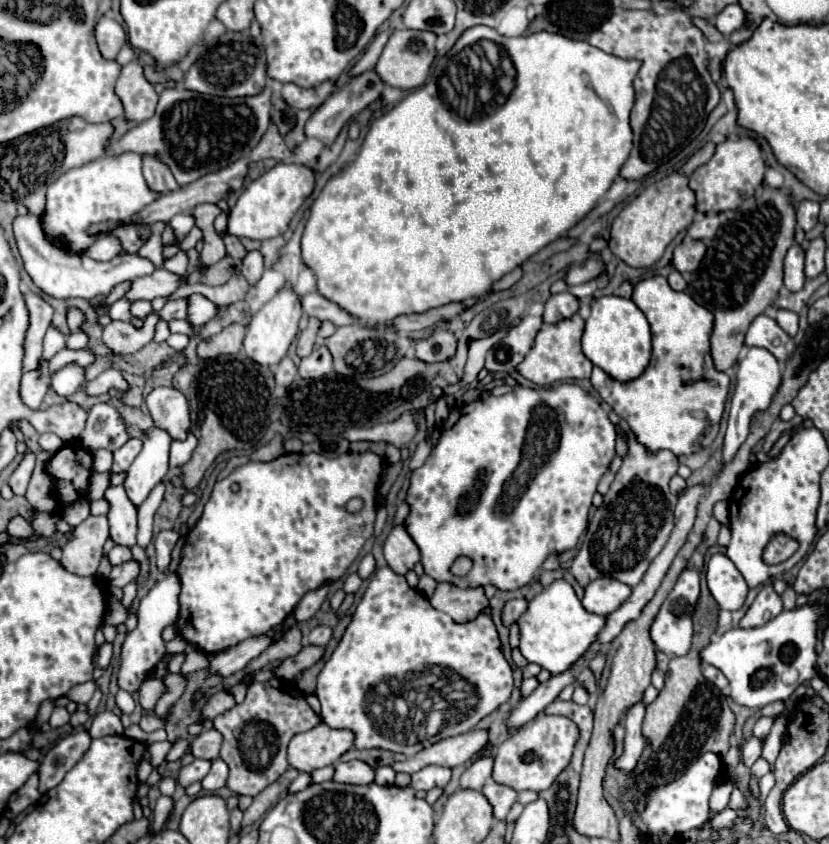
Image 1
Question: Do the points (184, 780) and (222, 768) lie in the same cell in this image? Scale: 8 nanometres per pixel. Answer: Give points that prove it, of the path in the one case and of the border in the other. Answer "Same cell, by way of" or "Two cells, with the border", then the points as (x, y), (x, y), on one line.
Two cells, with the border (201, 782), (202, 779), (204, 779), (204, 777), (206, 777), (206, 775), (208, 775), (208, 773), (210, 772), (212, 760)

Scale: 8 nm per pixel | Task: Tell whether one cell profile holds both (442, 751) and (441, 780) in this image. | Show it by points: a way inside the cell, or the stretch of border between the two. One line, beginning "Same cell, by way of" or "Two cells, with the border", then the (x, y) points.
Two cells, with the border (411, 776), (414, 773), (420, 771), (420, 769), (424, 769), (424, 767), (429, 767), (430, 765), (449, 767), (454, 770)

